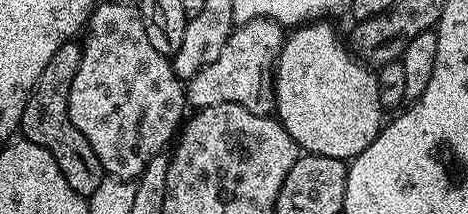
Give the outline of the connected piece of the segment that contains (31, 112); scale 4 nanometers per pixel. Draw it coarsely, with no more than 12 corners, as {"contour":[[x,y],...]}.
{"contour":[[81,47],[53,53],[29,93],[22,138],[41,145],[73,193],[105,172],[69,117]]}

